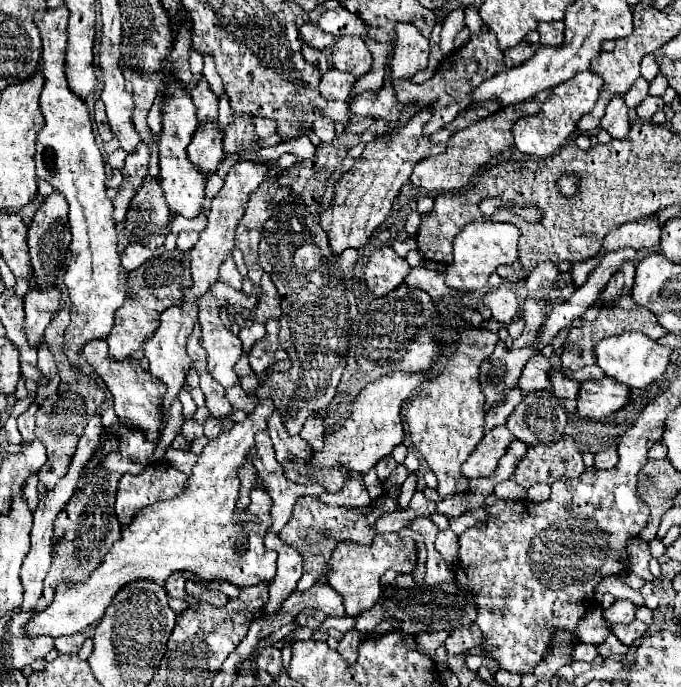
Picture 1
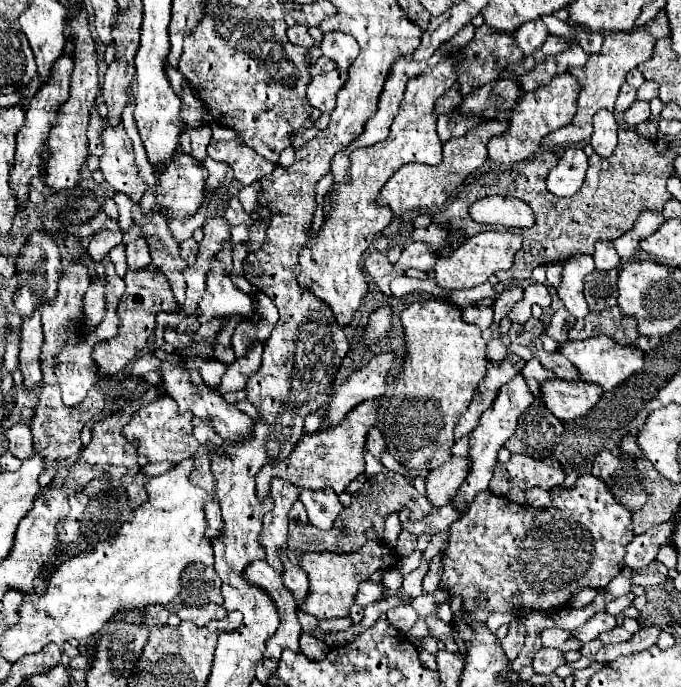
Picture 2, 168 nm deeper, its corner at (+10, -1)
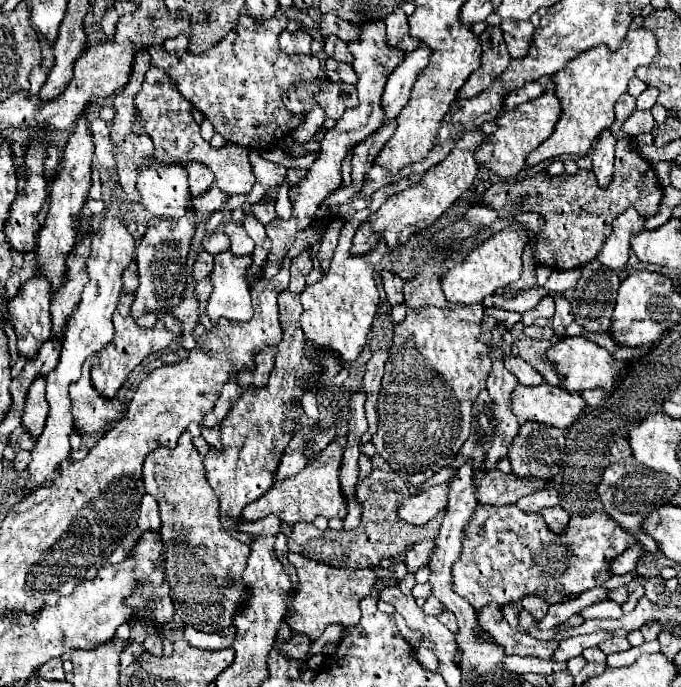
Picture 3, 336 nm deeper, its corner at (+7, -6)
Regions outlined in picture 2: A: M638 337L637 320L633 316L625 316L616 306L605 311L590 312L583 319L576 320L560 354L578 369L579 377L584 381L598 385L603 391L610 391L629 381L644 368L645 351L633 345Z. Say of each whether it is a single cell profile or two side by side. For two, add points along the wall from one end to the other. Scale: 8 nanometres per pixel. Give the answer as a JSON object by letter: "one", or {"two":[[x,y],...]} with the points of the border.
{"A":{"two":[[569,340],[603,334],[610,336],[619,344],[632,345]]}}

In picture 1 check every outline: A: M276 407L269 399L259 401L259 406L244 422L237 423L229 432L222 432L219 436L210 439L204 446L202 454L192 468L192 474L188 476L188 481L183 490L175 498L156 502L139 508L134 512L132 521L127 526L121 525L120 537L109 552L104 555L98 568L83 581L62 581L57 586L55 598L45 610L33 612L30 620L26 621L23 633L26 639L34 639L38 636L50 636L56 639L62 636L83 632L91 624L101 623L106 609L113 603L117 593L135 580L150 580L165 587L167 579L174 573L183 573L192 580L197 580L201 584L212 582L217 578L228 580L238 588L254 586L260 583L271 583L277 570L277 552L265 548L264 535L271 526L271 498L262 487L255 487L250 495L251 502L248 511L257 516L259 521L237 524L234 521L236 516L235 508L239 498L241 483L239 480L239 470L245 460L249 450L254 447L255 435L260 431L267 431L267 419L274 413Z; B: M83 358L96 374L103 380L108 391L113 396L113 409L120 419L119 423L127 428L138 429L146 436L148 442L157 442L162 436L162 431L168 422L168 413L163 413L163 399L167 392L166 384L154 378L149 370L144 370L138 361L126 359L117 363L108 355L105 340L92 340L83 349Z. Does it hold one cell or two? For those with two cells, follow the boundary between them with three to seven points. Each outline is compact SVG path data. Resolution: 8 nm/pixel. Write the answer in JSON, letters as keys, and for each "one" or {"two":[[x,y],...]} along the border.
{"A":"one","B":"one"}

